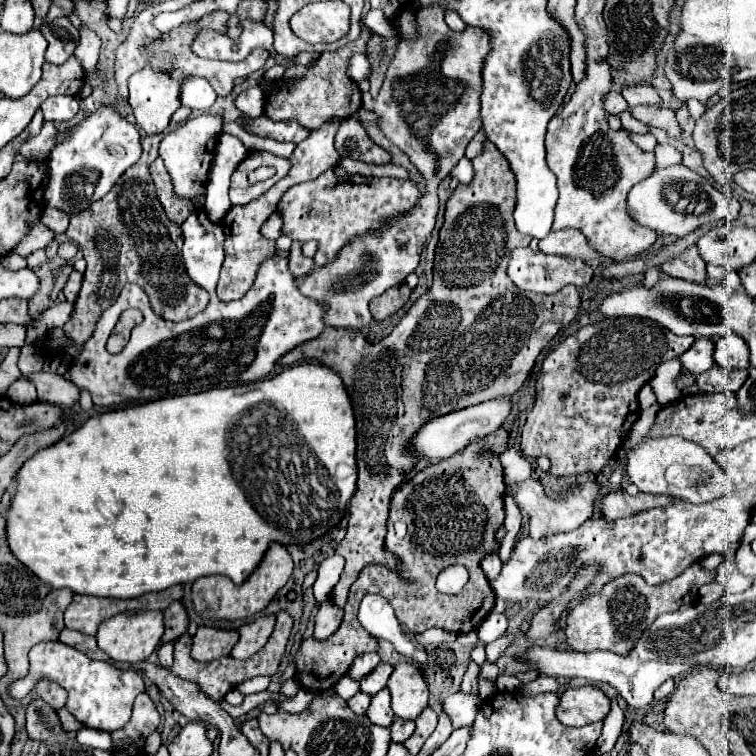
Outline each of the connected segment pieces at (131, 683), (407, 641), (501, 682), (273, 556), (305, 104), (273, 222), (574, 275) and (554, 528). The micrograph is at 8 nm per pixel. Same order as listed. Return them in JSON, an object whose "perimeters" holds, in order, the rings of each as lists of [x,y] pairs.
{"perimeters":[[[[43,641],[43,643],[37,643],[29,651],[29,673],[23,679],[17,679],[9,685],[9,695],[13,699],[25,699],[29,695],[29,691],[43,679],[53,681],[67,691],[65,707],[69,713],[73,713],[73,717],[81,725],[99,729],[99,731],[109,731],[109,733],[115,729],[121,729],[129,721],[135,697],[145,691],[141,673],[119,671],[105,661],[93,661],[87,655],[83,655],[81,651],[77,651],[69,645],[63,645],[59,641],[55,641],[55,643]]],[[[367,593],[363,597],[361,607],[359,607],[359,623],[373,637],[383,637],[383,639],[391,641],[401,655],[407,655],[417,663],[427,661],[427,653],[425,653],[423,645],[419,645],[413,635],[409,635],[401,629],[391,603],[387,599],[383,599],[381,595]]],[[[499,673],[497,675],[497,689],[499,691],[513,691],[513,689],[517,689],[517,677],[515,675],[503,675],[503,673]]],[[[271,543],[269,549],[265,551],[261,563],[257,565],[257,569],[241,585],[235,585],[229,577],[221,577],[221,575],[199,577],[193,583],[195,611],[207,619],[245,619],[245,617],[251,617],[269,605],[269,601],[275,597],[275,593],[289,581],[291,573],[293,573],[293,559],[291,559],[287,547],[281,543]]],[[[361,23],[361,37],[357,41],[349,41],[341,49],[329,53],[321,53],[319,59],[315,59],[305,77],[301,79],[277,79],[273,81],[271,93],[267,93],[265,101],[265,117],[271,121],[297,121],[305,129],[317,129],[321,127],[327,119],[347,119],[351,113],[361,109],[361,91],[355,81],[351,81],[345,75],[347,69],[347,59],[355,51],[365,51],[365,41],[369,41],[369,27]]],[[[274,212],[262,225],[261,233],[268,239],[276,240],[282,232],[283,221],[279,213]]],[[[521,247],[511,253],[507,275],[519,289],[533,291],[533,293],[557,293],[561,287],[565,287],[569,283],[579,289],[585,287],[593,279],[593,269],[581,259],[561,257],[561,255],[545,255],[541,251],[533,251],[531,247]]],[[[531,477],[525,479],[525,481],[521,481],[521,483],[517,483],[517,485],[513,485],[511,491],[515,491],[513,499],[517,501],[517,505],[519,505],[529,517],[533,517],[529,537],[531,537],[531,539],[547,539],[547,537],[553,537],[553,535],[557,535],[557,533],[573,531],[573,529],[577,529],[581,523],[585,523],[587,517],[591,517],[591,513],[593,513],[593,503],[595,503],[595,497],[597,497],[597,483],[595,483],[595,481],[587,481],[583,487],[571,487],[571,489],[565,491],[565,495],[559,497],[559,499],[549,499],[549,497],[545,497],[541,483],[535,481],[535,479],[531,479]]]]}

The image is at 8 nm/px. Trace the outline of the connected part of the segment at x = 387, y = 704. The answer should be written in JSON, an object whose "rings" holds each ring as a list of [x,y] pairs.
{"rings":[[[381,689],[377,695],[371,697],[371,705],[367,709],[367,717],[373,725],[381,725],[381,727],[389,727],[393,721],[393,709],[391,709],[391,693],[389,689]]]}

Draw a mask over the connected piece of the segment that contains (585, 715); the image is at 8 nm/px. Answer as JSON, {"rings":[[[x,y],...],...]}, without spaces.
{"rings":[[[593,687],[567,689],[561,693],[555,713],[563,725],[581,727],[593,721],[603,721],[609,713],[609,699],[603,691]]]}

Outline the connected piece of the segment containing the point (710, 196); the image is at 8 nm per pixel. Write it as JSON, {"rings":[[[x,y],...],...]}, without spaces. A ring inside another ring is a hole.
{"rings":[[[677,163],[677,165],[671,165],[671,167],[655,169],[647,179],[643,179],[643,181],[637,183],[629,191],[629,195],[627,195],[627,213],[639,225],[651,227],[651,229],[655,229],[661,235],[677,235],[677,237],[681,237],[681,235],[691,233],[693,229],[697,229],[703,223],[721,223],[721,221],[727,219],[727,215],[729,215],[729,221],[737,219],[737,215],[739,215],[739,203],[735,203],[731,197],[727,201],[727,197],[721,191],[717,191],[705,177],[701,177],[693,169],[685,167],[683,163]]]}

